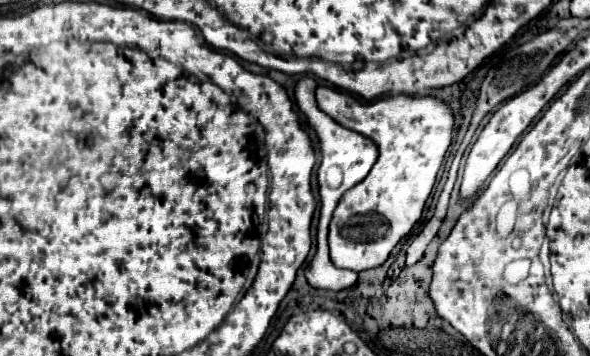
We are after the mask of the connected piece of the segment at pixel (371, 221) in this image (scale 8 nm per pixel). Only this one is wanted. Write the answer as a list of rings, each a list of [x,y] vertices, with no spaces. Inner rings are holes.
[[[318,87],[318,107],[346,129],[370,137],[380,147],[380,165],[356,187],[352,187],[338,203],[330,221],[330,257],[336,267],[364,271],[382,265],[396,243],[410,233],[420,219],[424,203],[434,187],[436,173],[452,137],[452,111],[444,101],[434,97],[382,97],[378,101],[362,101],[340,89]],[[378,227],[378,241],[372,229]]]

